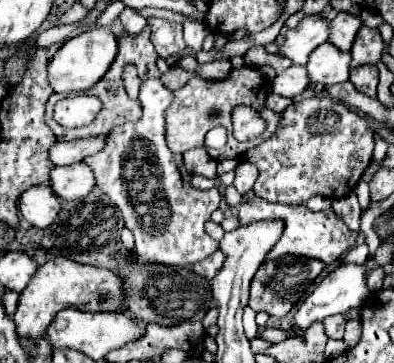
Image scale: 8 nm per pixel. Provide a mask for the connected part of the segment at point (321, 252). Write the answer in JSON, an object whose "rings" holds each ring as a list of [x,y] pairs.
{"rings":[[[258,196],[246,200],[238,206],[238,220],[240,220],[240,226],[248,226],[248,224],[260,222],[260,220],[282,220],[284,222],[284,232],[282,232],[280,240],[274,244],[274,248],[268,252],[264,262],[272,262],[286,254],[292,254],[292,256],[306,256],[306,258],[316,258],[326,264],[332,264],[346,250],[350,250],[358,238],[358,232],[352,232],[342,220],[338,220],[334,216],[332,210],[330,212],[312,212],[306,206],[272,204]]]}

